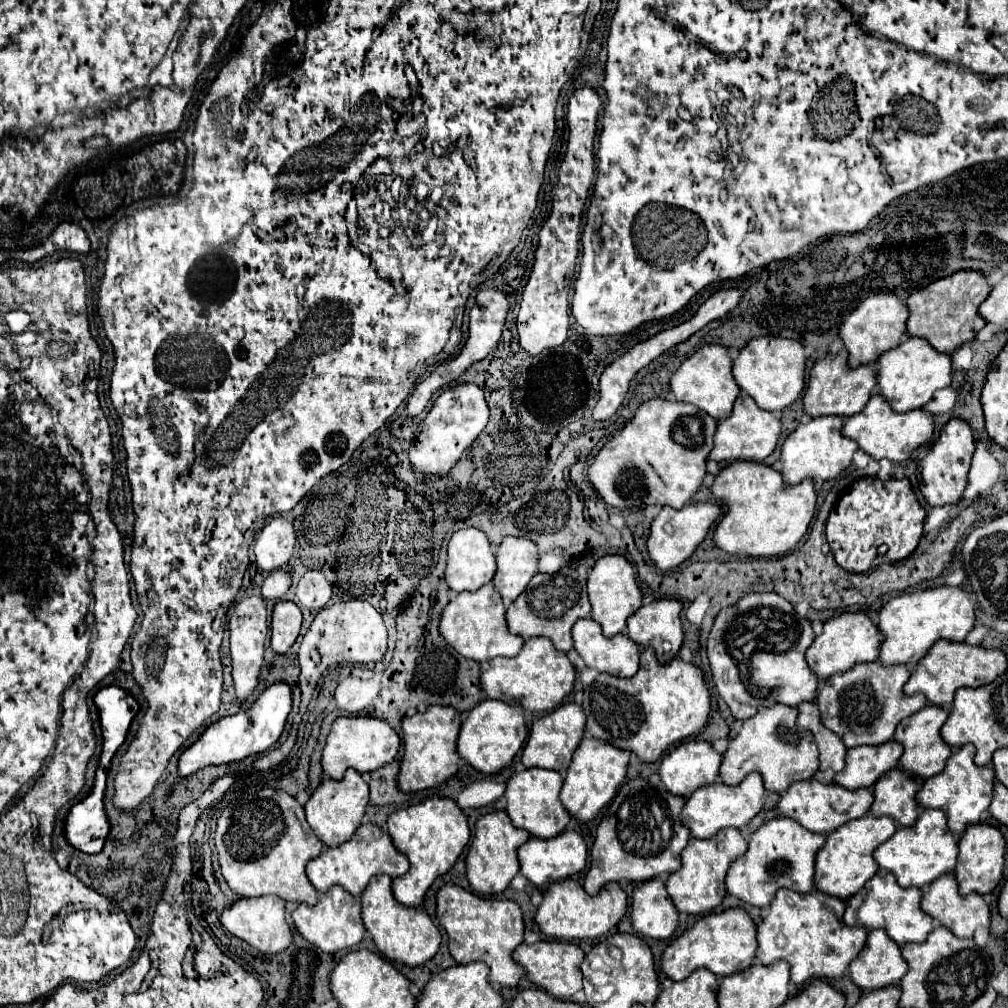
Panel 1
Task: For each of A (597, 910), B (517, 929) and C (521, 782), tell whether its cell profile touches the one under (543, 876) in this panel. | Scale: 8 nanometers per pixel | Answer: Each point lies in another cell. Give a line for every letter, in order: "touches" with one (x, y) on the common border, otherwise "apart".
A: touches (560, 880)
B: apart
C: touches (548, 837)

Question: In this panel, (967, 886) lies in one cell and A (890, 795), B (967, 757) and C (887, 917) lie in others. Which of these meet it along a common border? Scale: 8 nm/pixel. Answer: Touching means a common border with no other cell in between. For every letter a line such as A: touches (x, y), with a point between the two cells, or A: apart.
A: apart
B: touches (969, 825)
C: apart

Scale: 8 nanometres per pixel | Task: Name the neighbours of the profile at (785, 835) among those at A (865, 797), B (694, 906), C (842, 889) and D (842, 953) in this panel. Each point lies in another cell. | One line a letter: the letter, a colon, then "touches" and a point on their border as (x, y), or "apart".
A: touches (801, 825)
B: touches (731, 864)
C: touches (814, 862)
D: touches (789, 889)

